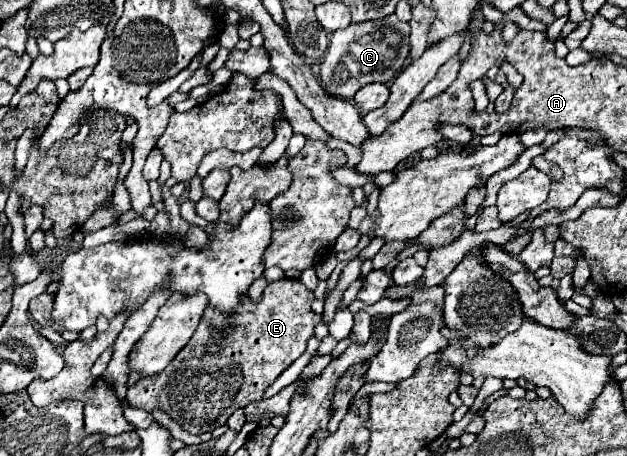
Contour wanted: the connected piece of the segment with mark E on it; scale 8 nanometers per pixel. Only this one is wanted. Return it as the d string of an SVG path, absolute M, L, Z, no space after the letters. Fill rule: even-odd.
M283 278L267 284L259 304L253 304L249 298L243 300L237 310L237 326L221 344L211 342L209 326L219 328L229 318L217 310L205 310L189 344L163 372L141 378L133 384L127 390L127 400L147 412L155 406L165 410L191 434L199 436L215 430L225 424L235 410L249 402L263 400L265 390L277 380L277 376L305 352L313 328L321 322L321 316L311 310L313 300L313 292L299 280Z

